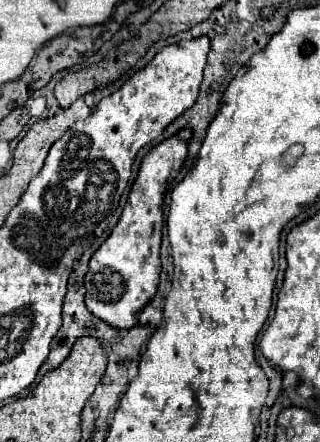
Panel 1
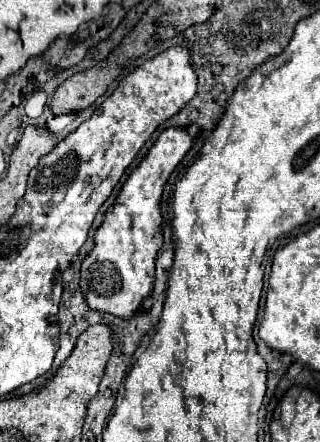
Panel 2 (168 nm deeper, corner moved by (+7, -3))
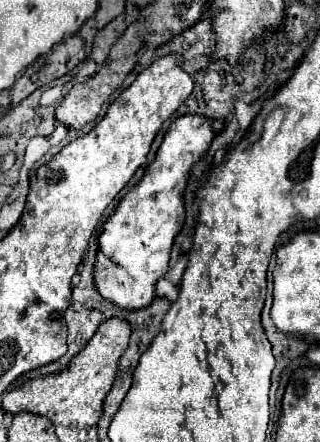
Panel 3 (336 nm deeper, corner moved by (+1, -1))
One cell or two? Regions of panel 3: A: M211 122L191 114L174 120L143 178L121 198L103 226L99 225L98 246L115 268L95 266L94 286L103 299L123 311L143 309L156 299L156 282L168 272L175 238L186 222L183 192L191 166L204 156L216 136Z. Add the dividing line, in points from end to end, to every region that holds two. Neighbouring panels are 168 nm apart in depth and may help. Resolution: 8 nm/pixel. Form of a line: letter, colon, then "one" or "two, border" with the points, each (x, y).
A: one

